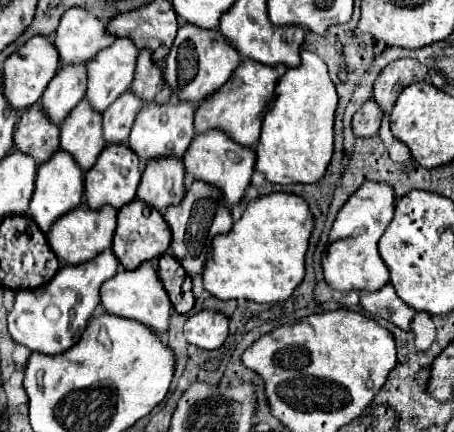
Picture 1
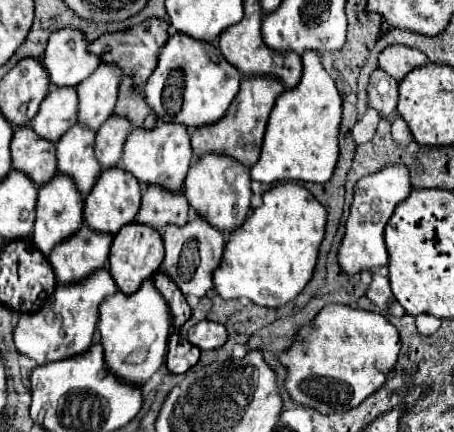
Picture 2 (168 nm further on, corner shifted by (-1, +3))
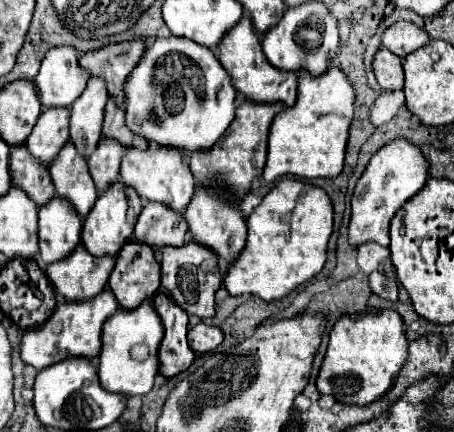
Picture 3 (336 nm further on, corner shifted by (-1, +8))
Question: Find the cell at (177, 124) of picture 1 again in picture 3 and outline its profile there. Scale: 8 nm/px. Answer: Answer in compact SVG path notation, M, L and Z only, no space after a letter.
M149 144L147 150L129 148L121 162L121 182L131 186L147 202L161 202L175 212L183 212L195 194L195 180L189 172L185 154L167 150L169 148L157 148L157 144Z

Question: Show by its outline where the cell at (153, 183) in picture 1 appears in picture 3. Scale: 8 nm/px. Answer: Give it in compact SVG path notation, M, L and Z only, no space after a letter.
M145 204L135 224L133 240L151 246L155 252L161 252L165 246L183 246L185 232L187 228L183 214L177 216L177 212L161 208L161 204Z

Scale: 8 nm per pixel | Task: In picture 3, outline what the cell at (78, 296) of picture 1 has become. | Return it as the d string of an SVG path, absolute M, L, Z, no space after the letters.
M101 292L97 300L87 300L85 304L61 304L55 308L53 316L35 330L27 330L21 340L21 360L33 366L37 372L51 364L67 358L95 358L101 352L101 330L103 324L117 312L117 300L111 292Z

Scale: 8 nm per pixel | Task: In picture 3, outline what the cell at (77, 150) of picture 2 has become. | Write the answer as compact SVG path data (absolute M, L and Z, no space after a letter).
M65 144L57 160L53 160L53 164L49 166L49 174L55 184L57 196L69 200L77 216L85 218L97 200L97 188L93 184L93 178L89 176L87 162L77 156L73 144Z

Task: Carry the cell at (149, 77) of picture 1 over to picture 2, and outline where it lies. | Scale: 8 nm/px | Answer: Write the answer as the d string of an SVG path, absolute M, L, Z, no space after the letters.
M131 77L121 79L115 113L121 117L127 117L133 123L133 127L147 127L149 129L149 127L157 125L157 115L153 115L153 109L147 105L145 97L133 87Z

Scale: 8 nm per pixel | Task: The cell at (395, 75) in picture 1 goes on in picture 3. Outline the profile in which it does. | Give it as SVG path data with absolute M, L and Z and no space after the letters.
M397 20L383 32L383 46L393 50L399 58L405 58L409 52L421 48L429 42L429 34L413 22Z

